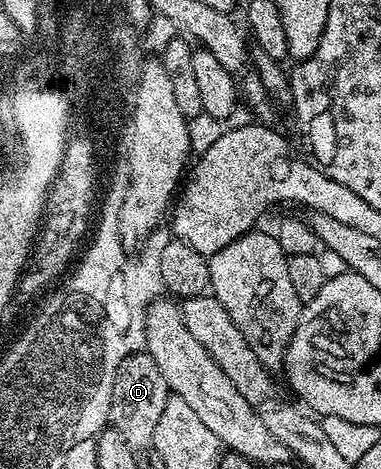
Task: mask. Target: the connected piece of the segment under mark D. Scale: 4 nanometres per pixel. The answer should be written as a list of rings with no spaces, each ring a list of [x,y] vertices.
[[[146,351],[128,353],[115,368],[111,392],[110,428],[121,431],[121,436],[125,438],[125,443],[129,443],[131,449],[138,451],[148,448],[154,442],[157,419],[161,419],[161,411],[165,409],[168,396],[167,381],[161,375],[150,353]]]

